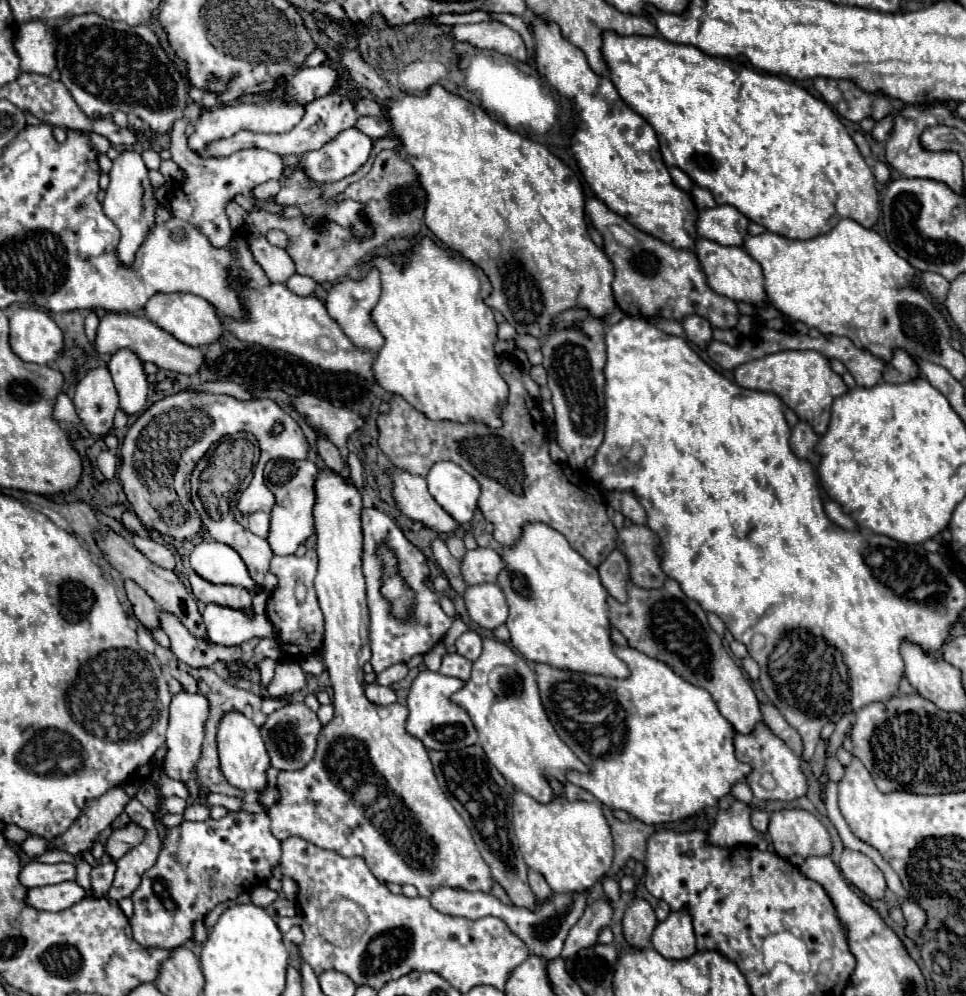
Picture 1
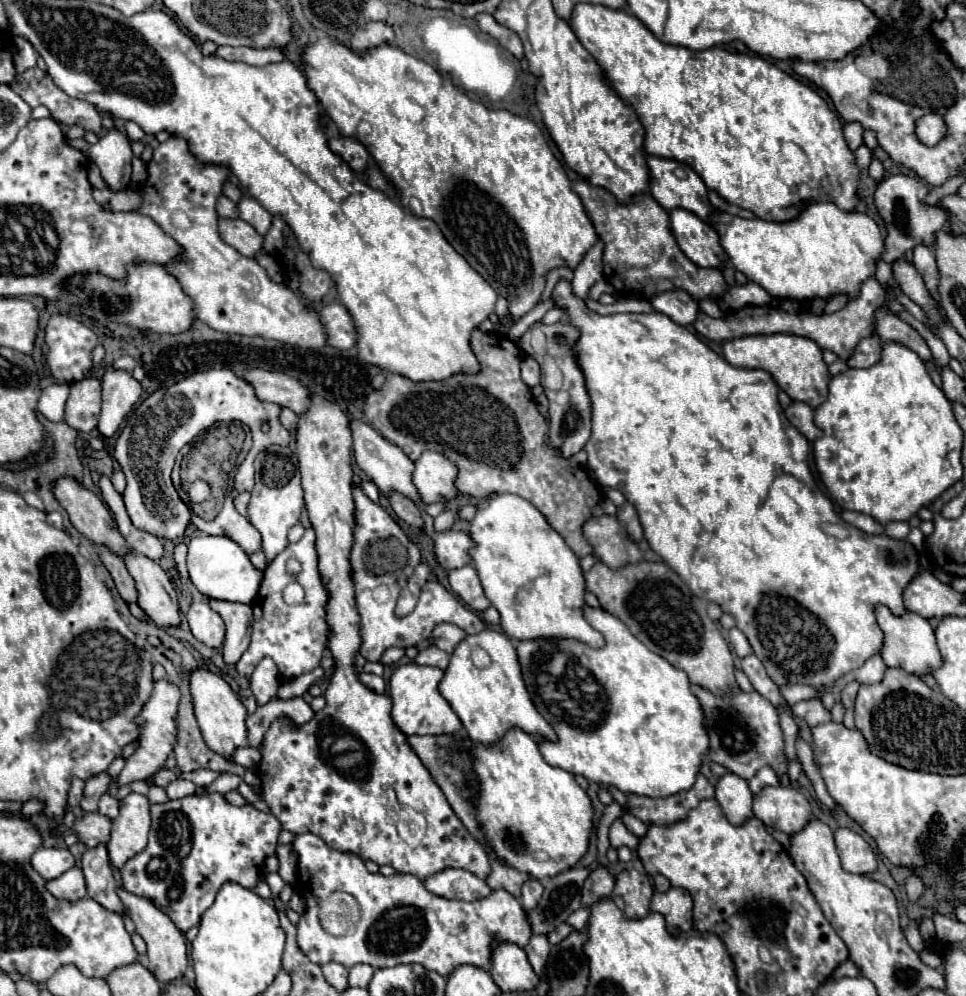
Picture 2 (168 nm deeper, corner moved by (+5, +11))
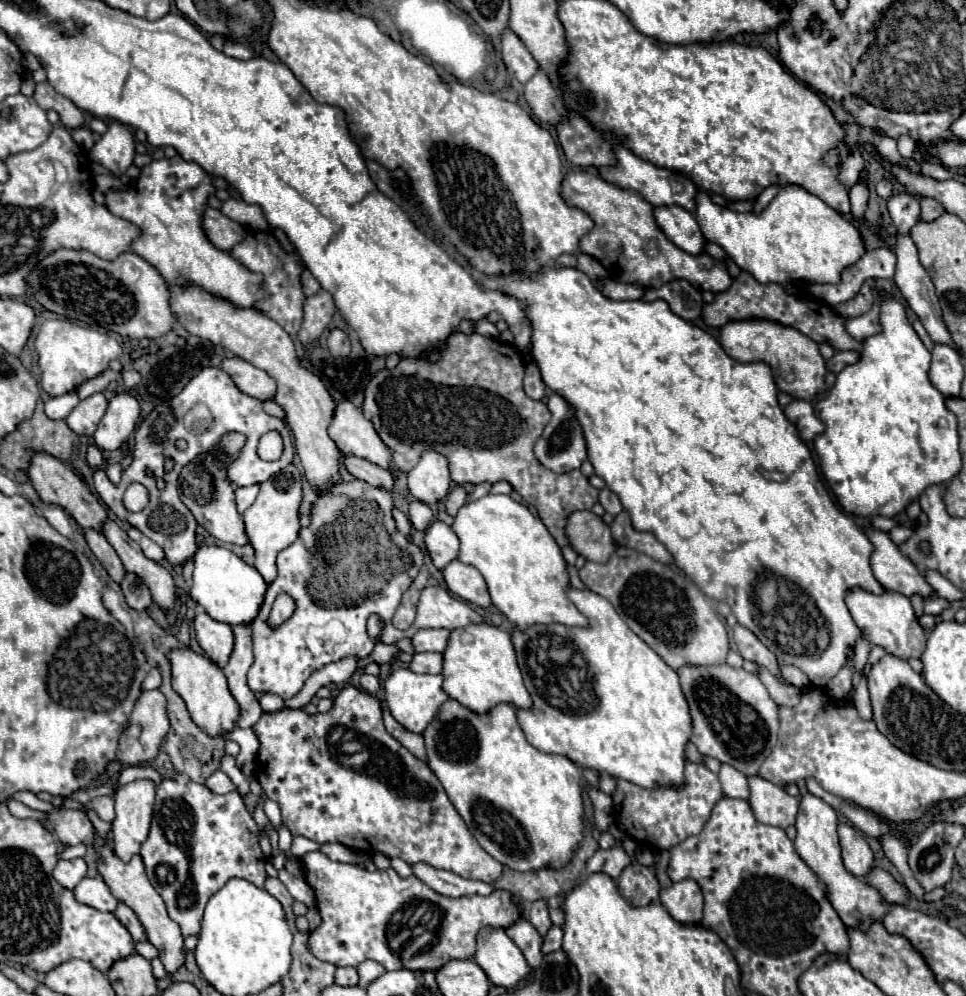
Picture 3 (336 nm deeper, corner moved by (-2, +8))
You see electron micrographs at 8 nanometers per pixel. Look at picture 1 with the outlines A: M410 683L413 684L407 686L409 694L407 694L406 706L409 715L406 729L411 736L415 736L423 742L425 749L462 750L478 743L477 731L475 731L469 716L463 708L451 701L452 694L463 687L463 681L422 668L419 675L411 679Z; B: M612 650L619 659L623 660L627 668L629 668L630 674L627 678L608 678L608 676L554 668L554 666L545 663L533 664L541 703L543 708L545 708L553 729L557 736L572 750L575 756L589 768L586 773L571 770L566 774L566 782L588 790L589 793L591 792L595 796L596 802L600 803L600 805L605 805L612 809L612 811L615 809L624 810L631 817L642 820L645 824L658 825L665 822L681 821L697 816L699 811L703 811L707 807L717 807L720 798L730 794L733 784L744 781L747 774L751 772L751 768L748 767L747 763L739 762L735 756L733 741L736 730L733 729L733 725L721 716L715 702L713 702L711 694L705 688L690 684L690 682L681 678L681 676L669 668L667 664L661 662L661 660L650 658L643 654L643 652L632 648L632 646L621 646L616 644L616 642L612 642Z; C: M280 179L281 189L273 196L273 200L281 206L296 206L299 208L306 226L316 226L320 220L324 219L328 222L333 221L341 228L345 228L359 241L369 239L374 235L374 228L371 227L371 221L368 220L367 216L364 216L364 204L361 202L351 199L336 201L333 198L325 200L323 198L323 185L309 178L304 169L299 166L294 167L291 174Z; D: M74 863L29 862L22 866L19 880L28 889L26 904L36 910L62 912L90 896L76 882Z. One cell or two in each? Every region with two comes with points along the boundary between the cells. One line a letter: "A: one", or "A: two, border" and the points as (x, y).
A: one
B: one
C: one
D: two, border (74, 880), (70, 879), (28, 889)

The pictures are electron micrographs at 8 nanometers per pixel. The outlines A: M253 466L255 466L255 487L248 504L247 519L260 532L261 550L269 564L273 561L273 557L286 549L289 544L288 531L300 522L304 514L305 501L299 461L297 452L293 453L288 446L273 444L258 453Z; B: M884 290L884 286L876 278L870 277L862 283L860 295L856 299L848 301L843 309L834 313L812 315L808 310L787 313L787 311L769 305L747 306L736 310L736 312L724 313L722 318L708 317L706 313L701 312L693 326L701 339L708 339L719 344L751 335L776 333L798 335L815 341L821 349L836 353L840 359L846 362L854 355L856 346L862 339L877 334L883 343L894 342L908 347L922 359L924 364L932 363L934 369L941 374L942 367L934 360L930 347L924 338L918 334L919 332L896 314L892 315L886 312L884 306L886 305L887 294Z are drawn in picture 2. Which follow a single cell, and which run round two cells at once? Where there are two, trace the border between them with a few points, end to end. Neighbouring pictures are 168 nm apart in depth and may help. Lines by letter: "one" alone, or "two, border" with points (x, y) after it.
A: one
B: two, border (883, 308), (879, 308), (874, 313), (876, 333)

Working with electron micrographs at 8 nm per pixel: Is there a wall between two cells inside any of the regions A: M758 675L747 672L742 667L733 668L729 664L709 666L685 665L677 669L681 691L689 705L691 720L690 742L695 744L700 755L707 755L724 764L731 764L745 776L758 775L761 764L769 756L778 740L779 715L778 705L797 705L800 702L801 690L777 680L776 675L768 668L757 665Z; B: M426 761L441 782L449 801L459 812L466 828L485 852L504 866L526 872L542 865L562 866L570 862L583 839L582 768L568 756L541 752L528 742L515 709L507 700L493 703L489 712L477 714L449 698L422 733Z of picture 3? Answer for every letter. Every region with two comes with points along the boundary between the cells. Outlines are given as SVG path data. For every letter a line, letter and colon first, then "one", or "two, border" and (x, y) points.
A: two, border (758, 675), (758, 679), (777, 705)
B: one

